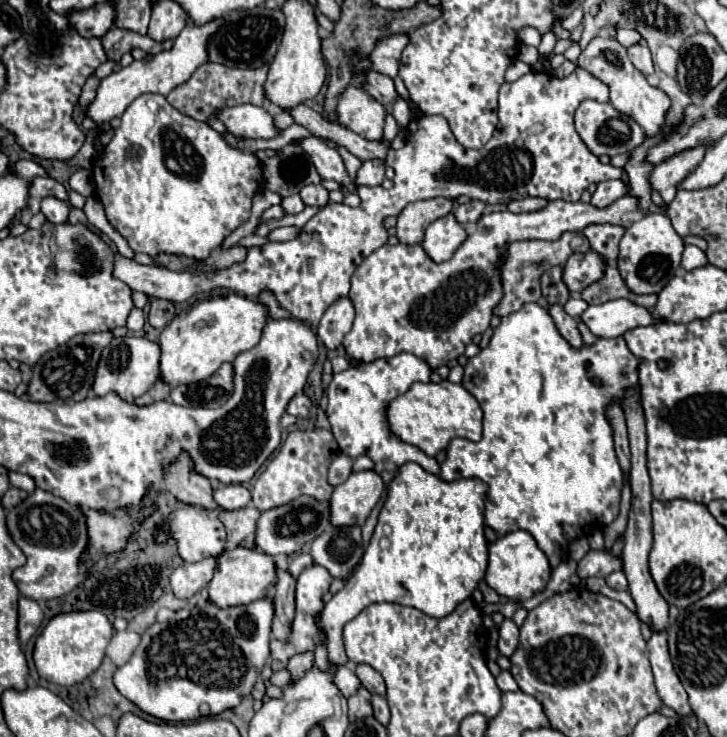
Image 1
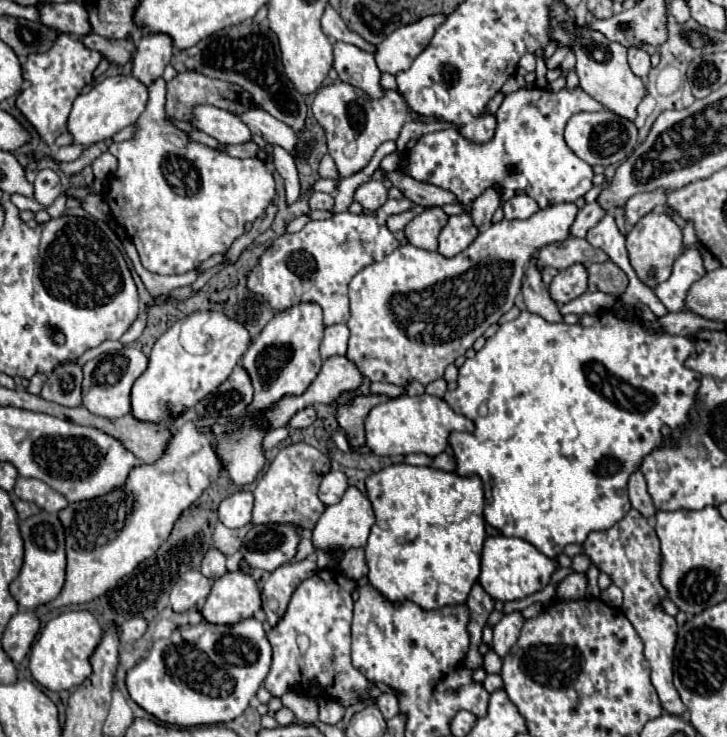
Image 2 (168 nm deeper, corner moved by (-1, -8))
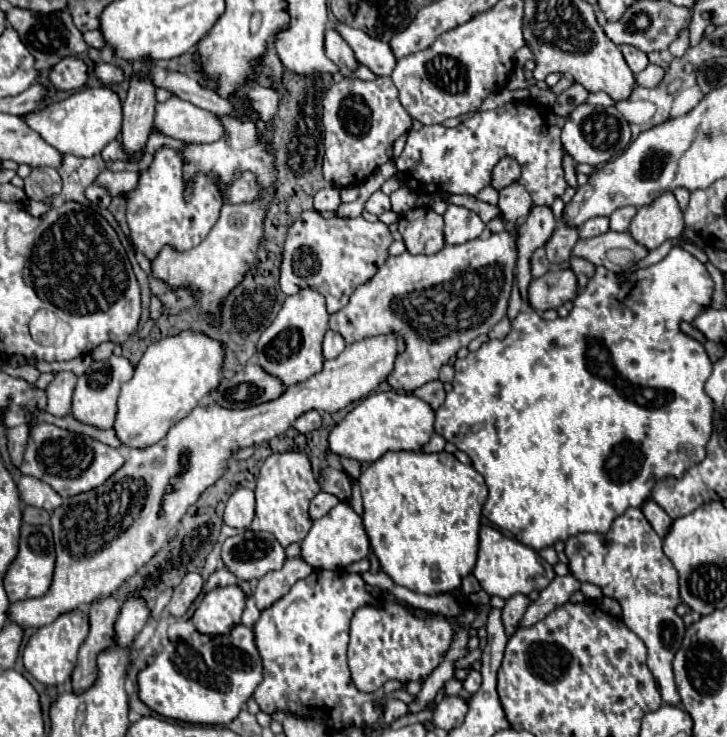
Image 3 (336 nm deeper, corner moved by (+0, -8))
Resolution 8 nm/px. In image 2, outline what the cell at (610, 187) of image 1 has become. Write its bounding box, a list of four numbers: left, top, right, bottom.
[571,202,607,238]

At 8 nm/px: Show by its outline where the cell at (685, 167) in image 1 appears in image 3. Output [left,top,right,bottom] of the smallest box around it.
[610,206,636,232]

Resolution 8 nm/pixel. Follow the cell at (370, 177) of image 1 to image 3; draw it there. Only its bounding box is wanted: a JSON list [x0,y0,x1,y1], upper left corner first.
[366,192,390,216]

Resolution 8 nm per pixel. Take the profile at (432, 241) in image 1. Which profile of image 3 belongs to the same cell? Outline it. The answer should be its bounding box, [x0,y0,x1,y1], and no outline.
[444,204,486,244]

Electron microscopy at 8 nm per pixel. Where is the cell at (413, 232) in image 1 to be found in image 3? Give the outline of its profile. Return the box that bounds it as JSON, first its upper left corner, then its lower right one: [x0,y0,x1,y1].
[398,208,446,254]

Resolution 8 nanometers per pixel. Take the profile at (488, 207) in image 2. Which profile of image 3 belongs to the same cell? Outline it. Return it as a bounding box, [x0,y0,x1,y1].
[492,156,520,190]

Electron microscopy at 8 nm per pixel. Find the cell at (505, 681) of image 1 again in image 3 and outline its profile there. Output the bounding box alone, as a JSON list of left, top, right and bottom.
[462,670,482,694]

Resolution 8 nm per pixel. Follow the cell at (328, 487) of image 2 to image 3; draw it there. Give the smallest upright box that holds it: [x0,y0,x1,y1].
[308,492,338,520]

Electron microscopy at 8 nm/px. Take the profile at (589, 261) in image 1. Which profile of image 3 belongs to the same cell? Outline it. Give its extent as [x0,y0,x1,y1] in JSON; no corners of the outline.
[528,268,576,310]

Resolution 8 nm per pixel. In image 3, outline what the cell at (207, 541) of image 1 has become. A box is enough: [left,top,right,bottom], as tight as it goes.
[206,568,238,590]

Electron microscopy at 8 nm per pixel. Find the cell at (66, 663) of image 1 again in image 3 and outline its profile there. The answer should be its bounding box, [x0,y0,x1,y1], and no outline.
[22,610,88,686]

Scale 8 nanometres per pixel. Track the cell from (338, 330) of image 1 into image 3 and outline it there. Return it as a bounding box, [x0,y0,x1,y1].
[322,330,346,360]

